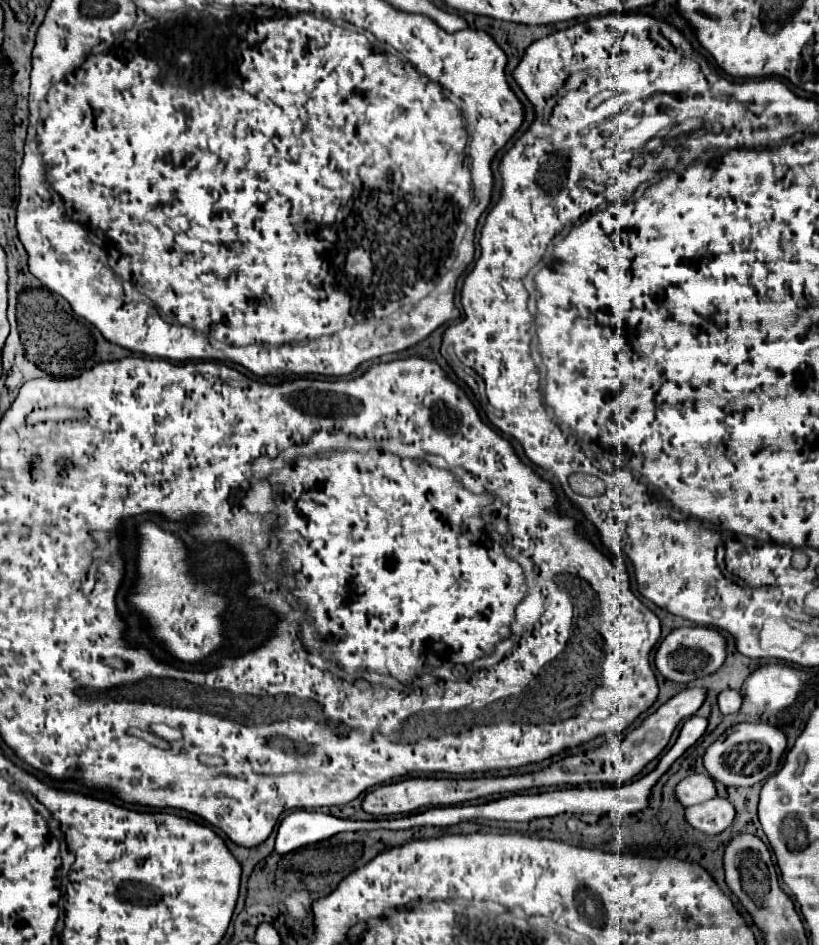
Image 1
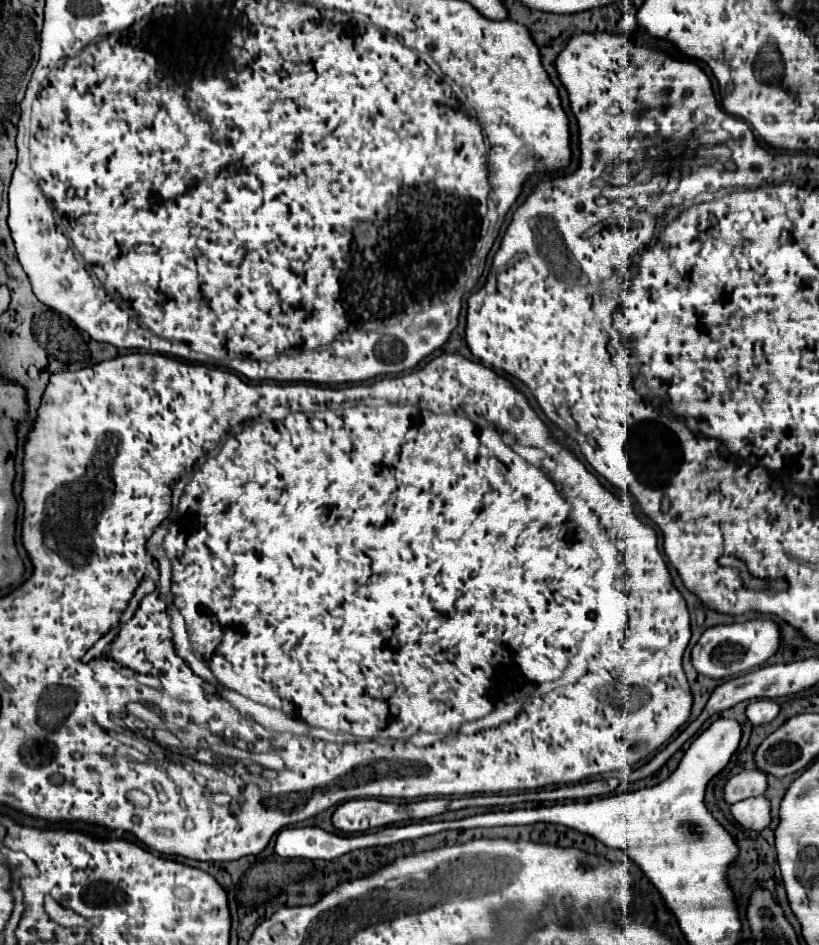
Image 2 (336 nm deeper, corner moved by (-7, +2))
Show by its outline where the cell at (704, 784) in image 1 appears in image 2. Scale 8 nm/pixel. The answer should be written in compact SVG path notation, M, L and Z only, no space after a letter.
M742 771L742 773L736 773L722 787L724 801L730 803L730 805L736 803L736 801L748 799L748 797L762 795L764 791L766 791L766 777L760 771Z

